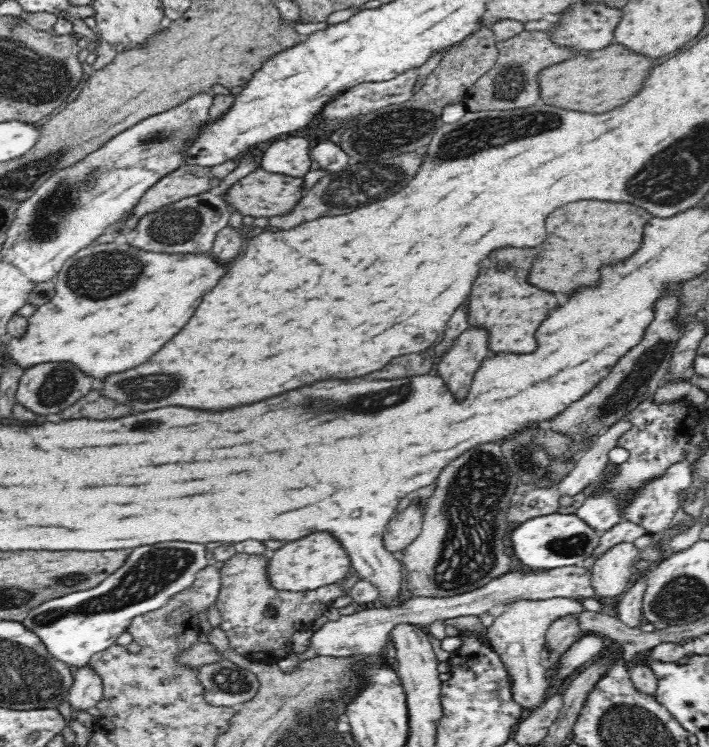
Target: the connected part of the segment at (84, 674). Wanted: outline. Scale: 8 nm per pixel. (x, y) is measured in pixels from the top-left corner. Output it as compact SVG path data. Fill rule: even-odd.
M89 662L72 671L74 682L68 692L68 702L73 712L94 707L103 695L102 676Z

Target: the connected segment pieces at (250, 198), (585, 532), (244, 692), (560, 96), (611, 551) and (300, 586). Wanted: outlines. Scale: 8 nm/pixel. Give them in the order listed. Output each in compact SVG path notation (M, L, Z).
M256 167L248 176L238 180L230 188L227 194L228 199L223 200L231 202L243 216L249 214L255 218L260 218L260 216L269 218L290 214L296 204L302 200L302 192L304 192L304 177L274 174L262 167Z
M554 513L536 516L526 522L513 526L511 531L512 548L519 562L534 568L548 571L560 567L580 567L588 556L600 546L600 536L590 524L580 519L577 514Z
M229 659L200 666L198 679L204 685L206 701L213 707L236 709L252 700L260 688L256 674Z
M612 44L546 68L546 72L540 74L540 90L544 102L550 106L580 112L608 112L610 108L618 108L626 104L626 100L632 100L644 88L652 68L654 62L648 56L630 52L622 48L622 44Z
M617 542L603 552L592 568L592 587L598 599L621 595L631 585L636 574L632 561L638 551L633 542Z
M314 532L302 540L288 542L274 552L270 560L270 583L285 591L313 591L317 588L345 580L352 571L351 560L346 549L328 532Z

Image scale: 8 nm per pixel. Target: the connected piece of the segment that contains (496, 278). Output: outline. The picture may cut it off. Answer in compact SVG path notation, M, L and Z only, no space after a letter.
M496 248L490 252L490 256L482 262L480 274L474 282L472 294L470 294L470 324L484 326L490 334L490 350L494 352L516 352L516 354L526 354L534 350L534 332L542 324L542 320L548 316L548 312L558 306L558 298L552 292L540 290L532 284L528 284L528 272L530 266L536 258L538 250L536 248Z

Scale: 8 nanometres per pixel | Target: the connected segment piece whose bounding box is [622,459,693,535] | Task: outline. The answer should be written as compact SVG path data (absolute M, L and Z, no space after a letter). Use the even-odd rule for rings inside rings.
M683 459L670 466L664 476L658 476L656 480L648 482L645 488L637 495L637 498L630 504L622 514L622 519L632 520L647 530L650 535L658 534L668 528L676 516L676 511L683 505L684 497L682 490L693 484L691 460Z

